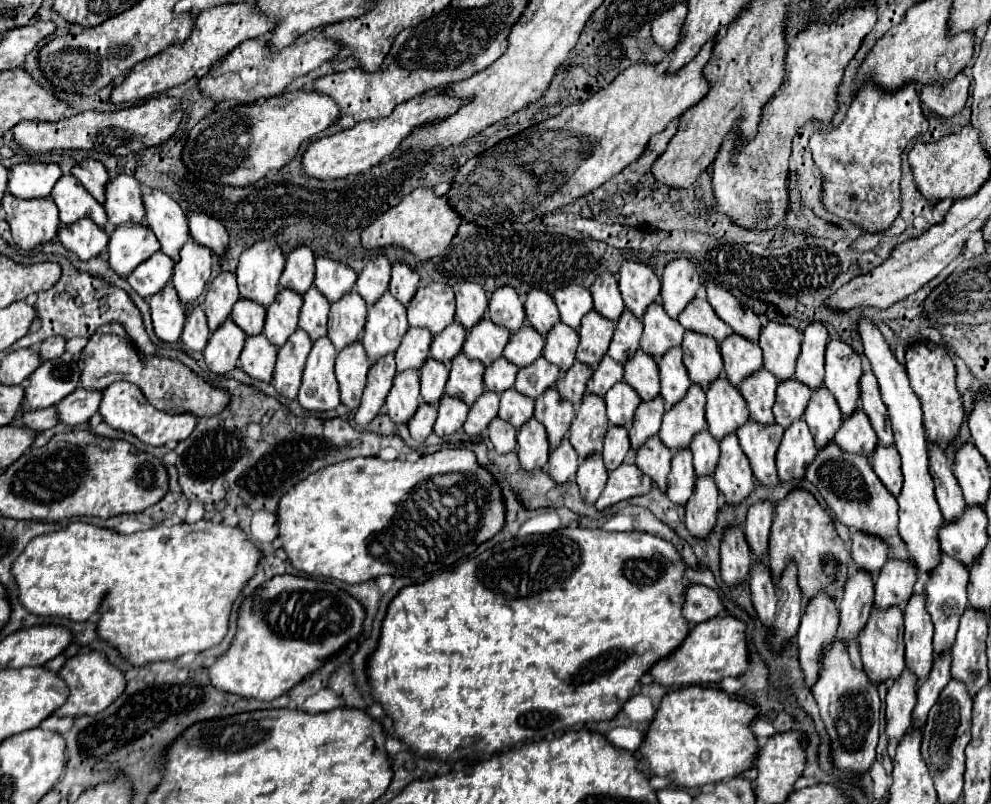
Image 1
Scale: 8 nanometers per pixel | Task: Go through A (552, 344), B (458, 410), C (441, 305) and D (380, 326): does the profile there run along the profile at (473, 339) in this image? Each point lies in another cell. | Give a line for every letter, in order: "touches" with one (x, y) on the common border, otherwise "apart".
A: apart
B: apart
C: apart
D: apart

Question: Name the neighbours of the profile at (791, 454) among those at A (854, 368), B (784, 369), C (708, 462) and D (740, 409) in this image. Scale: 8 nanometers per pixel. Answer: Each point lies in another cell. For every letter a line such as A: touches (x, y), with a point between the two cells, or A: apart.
A: apart
B: apart
C: apart
D: apart

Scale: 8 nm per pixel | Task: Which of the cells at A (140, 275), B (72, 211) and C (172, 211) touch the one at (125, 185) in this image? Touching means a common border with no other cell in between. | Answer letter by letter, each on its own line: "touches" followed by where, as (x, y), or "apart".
A: apart
B: touches (105, 214)
C: touches (143, 207)

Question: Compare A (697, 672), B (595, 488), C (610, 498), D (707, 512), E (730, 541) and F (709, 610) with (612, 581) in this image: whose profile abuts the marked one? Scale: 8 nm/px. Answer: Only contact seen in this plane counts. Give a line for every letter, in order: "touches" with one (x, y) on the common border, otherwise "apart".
A: touches (674, 650)
B: apart
C: apart
D: apart
E: apart
F: touches (683, 607)

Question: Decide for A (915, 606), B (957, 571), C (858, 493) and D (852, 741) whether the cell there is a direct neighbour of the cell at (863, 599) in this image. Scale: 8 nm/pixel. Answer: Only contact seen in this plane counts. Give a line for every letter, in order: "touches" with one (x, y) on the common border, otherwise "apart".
A: apart
B: apart
C: apart
D: touches (844, 641)

